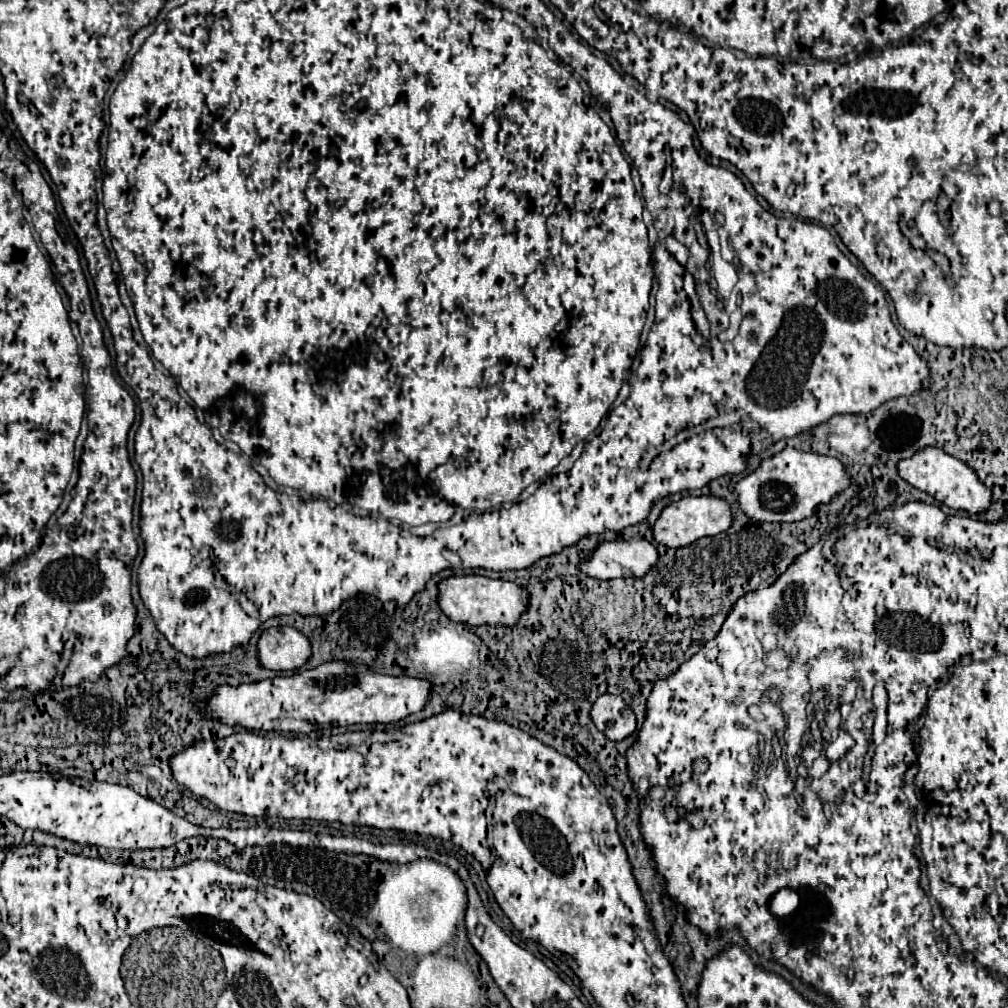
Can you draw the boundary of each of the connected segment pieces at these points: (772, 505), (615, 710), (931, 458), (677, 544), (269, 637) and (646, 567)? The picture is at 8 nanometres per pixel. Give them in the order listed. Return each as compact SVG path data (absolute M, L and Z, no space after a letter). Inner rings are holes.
M787 446L777 456L763 460L761 466L737 482L737 498L741 510L759 522L799 522L813 516L819 504L829 504L833 496L853 486L853 476L847 468L831 456L799 452Z
M603 694L595 700L591 710L591 718L595 726L609 738L609 740L623 740L637 730L635 712L625 704L621 696Z
M927 448L915 454L909 460L901 460L897 464L899 476L907 480L911 486L927 492L937 502L953 508L953 510L965 510L969 514L979 514L989 510L991 506L991 488L987 488L975 474L973 468L969 468L965 462L945 454L941 448Z
M683 496L679 502L669 504L653 526L653 536L659 544L669 548L685 548L703 536L717 536L733 524L731 506L717 496Z
M291 626L269 628L259 638L259 660L275 672L291 672L307 664L311 642Z
M647 540L601 542L593 556L579 568L583 574L597 580L613 578L643 578L659 562L657 548Z

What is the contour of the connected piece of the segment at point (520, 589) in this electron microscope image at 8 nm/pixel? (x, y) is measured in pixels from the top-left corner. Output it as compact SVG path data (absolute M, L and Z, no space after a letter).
M451 576L439 584L439 606L455 622L469 626L513 626L529 608L529 590L515 582L485 576Z

